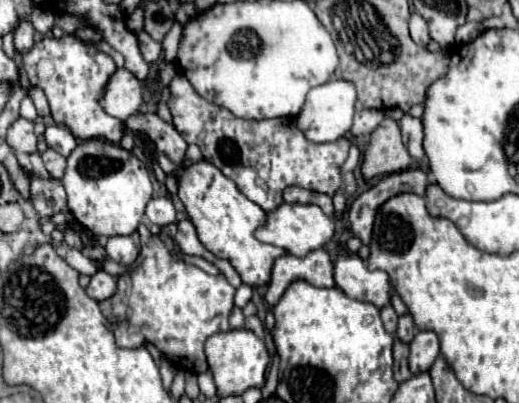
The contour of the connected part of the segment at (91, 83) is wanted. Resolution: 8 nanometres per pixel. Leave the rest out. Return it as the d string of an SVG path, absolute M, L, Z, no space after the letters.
M45 36L23 56L23 68L31 84L45 92L51 106L51 116L57 124L69 128L79 140L103 138L113 144L121 142L125 122L109 116L99 104L117 66L107 54L99 52L95 44L83 44L75 36L63 36L61 40Z

